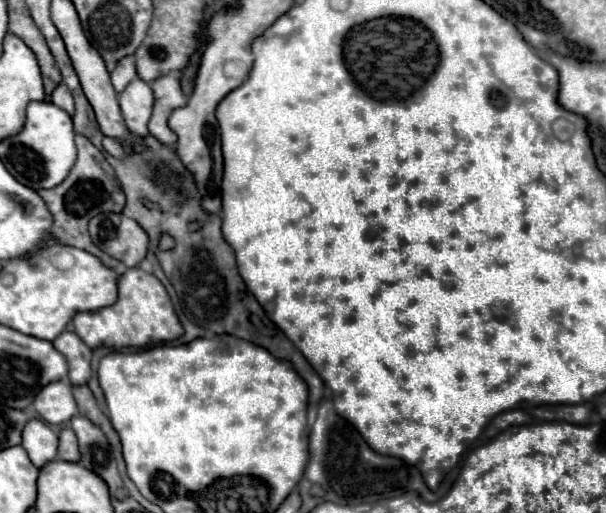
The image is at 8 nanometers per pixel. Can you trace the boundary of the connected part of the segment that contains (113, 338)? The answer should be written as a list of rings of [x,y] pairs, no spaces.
[[[128,268],[120,282],[118,282],[118,302],[102,308],[98,312],[80,312],[74,316],[74,328],[76,334],[84,340],[84,344],[92,350],[100,346],[108,348],[124,348],[124,346],[134,346],[134,348],[144,348],[150,344],[158,342],[170,342],[182,336],[184,328],[174,312],[172,300],[162,286],[162,282],[140,268]]]

